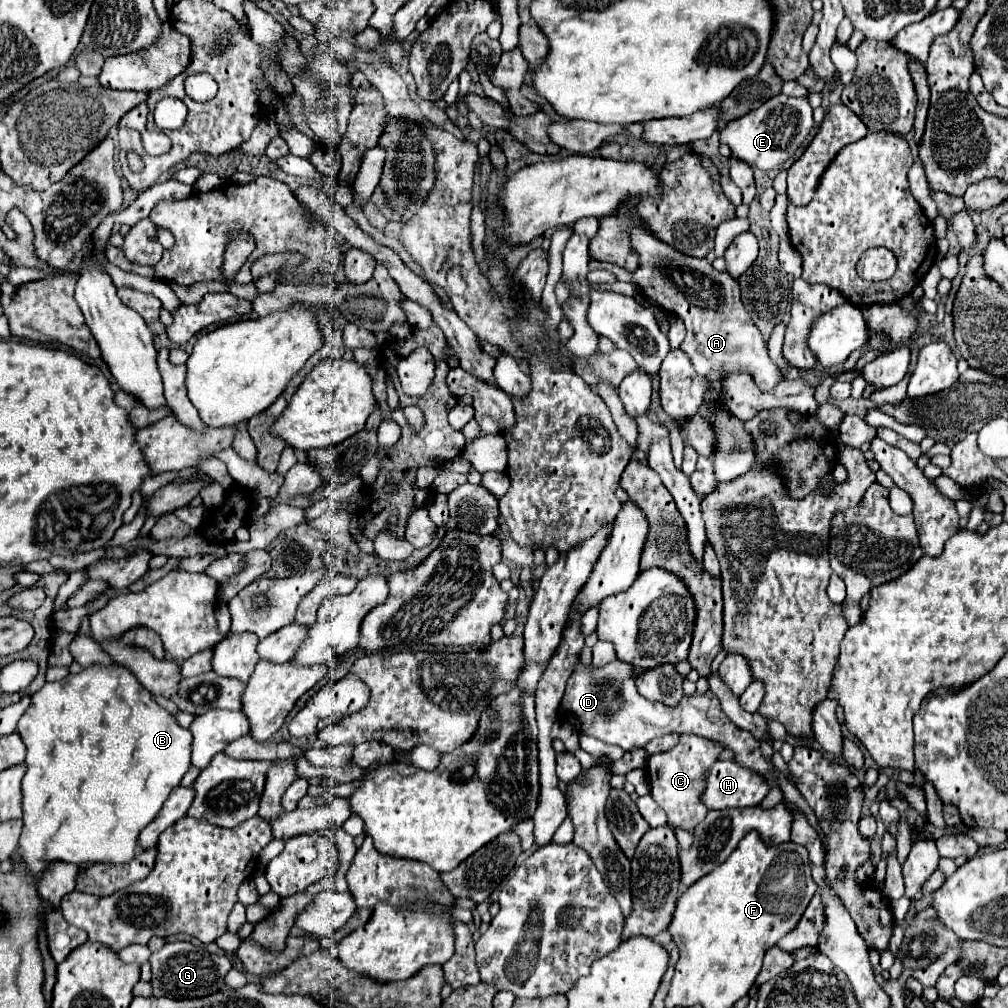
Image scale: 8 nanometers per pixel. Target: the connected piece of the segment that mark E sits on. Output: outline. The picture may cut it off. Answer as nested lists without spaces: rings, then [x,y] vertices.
[[[777,94],[769,98],[769,102],[761,104],[757,110],[751,110],[743,118],[731,122],[721,132],[721,142],[731,148],[731,154],[751,166],[761,170],[781,168],[781,164],[793,160],[795,150],[805,142],[813,128],[813,108],[807,98],[789,98],[785,94]]]

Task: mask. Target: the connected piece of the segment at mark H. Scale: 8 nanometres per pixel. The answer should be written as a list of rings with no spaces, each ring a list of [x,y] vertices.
[[[733,760],[715,762],[705,776],[705,790],[701,792],[701,802],[709,810],[725,808],[749,808],[759,806],[767,796],[769,788],[765,780]]]

